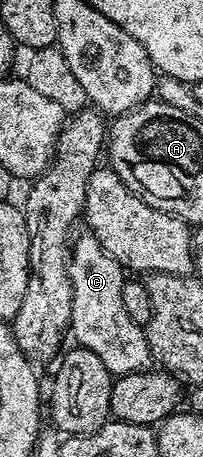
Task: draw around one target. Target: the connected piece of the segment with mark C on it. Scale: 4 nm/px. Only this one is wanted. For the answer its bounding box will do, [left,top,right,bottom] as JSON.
[70,233,153,376]

